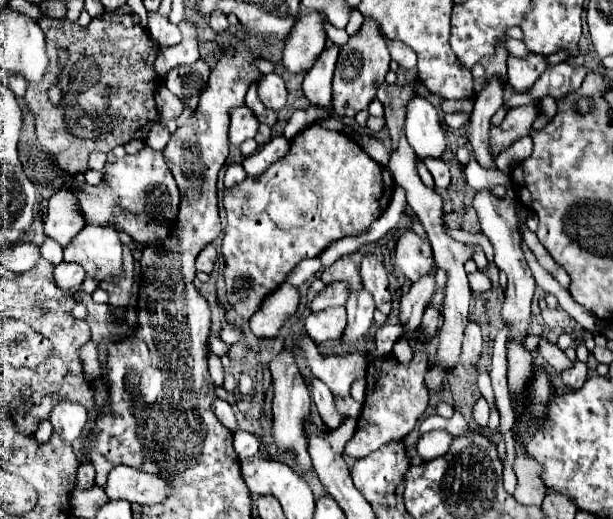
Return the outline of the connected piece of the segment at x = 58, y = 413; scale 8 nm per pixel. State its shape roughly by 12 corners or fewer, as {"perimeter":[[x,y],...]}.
{"perimeter":[[60,400],[50,412],[54,432],[74,442],[88,412]]}

